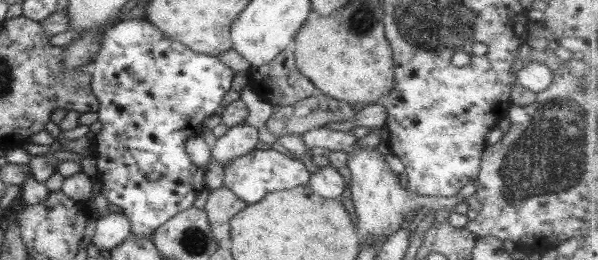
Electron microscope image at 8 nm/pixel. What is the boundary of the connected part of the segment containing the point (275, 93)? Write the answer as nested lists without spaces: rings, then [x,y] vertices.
[[[291,42],[272,62],[249,70],[249,87],[276,109],[317,94],[314,84],[297,70],[294,49],[294,42]]]

